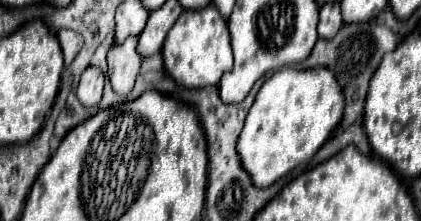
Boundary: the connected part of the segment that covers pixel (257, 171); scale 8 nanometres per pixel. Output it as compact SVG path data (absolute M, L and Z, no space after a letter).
M281 68L267 78L257 92L257 98L245 118L241 136L237 138L241 166L245 172L249 172L249 176L253 176L253 184L265 188L289 174L295 166L311 160L339 126L343 108L345 100L341 96L341 88L333 72L327 68Z

